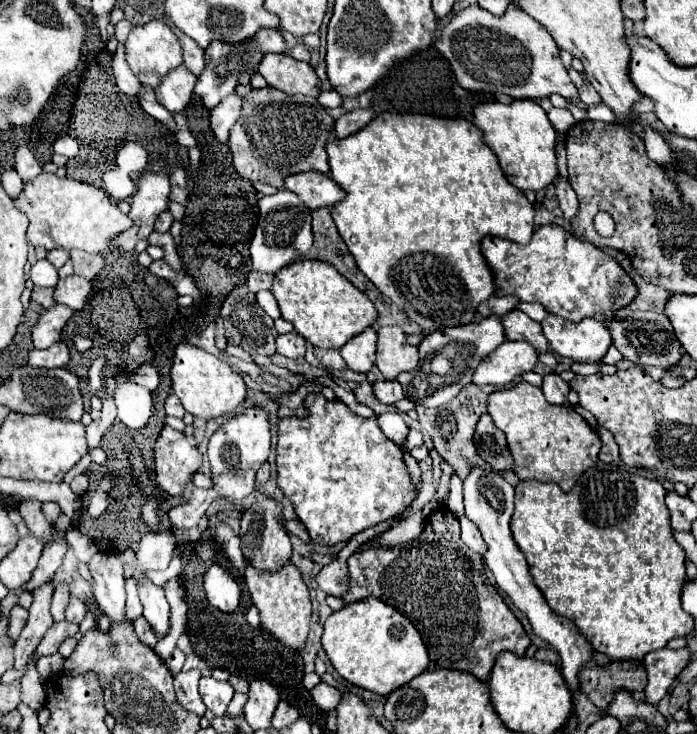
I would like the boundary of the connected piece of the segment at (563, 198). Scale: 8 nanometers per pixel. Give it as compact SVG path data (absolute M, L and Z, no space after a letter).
M568 180L556 182L556 198L558 198L558 204L560 204L564 218L572 220L578 212L578 198L576 198L576 192L572 190L572 186L568 184Z

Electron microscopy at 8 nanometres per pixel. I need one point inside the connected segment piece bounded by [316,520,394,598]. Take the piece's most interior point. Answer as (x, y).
(333, 579)

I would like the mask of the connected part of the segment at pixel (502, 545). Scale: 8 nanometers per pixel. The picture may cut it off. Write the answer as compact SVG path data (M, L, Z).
M472 466L470 474L464 480L464 510L466 510L468 520L472 520L478 526L478 530L488 546L484 562L492 570L496 584L510 596L512 604L526 614L534 634L558 650L558 654L562 658L562 676L564 676L570 692L578 692L580 690L578 672L584 664L594 662L594 658L592 658L594 648L588 644L588 640L584 640L584 636L580 634L576 624L572 624L568 618L560 618L556 612L550 610L542 592L532 582L524 554L518 550L516 542L512 540L512 532L510 532L510 516L514 512L514 488L504 480L502 474L486 474L484 468Z

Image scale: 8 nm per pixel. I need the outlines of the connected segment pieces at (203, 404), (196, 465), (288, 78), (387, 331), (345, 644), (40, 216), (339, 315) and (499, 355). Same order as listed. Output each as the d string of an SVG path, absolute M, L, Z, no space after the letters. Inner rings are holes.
M180 344L172 362L172 392L180 398L186 412L202 420L216 420L228 412L236 412L246 398L246 384L224 360L190 344Z
M164 426L154 446L156 480L170 496L184 494L186 484L202 466L202 454L194 436Z
M266 54L258 66L258 72L266 78L270 88L276 88L284 94L320 94L320 80L310 64L298 62L288 54Z
M398 326L378 330L378 368L384 380L396 380L400 372L410 372L420 364L418 348L406 344L406 334Z
M378 598L352 602L330 614L324 624L322 646L342 678L382 696L408 684L412 678L422 674L430 662L422 636L412 622Z
M42 172L34 180L24 182L24 188L14 200L14 204L30 220L28 242L46 250L78 248L88 254L100 254L102 250L106 250L114 236L132 226L132 220L122 214L116 204L110 202L104 190L70 178L58 178L56 174L48 172Z
M296 260L274 276L272 294L278 300L282 318L312 346L342 348L350 338L374 324L378 312L370 298L350 284L334 266L322 260Z
M506 340L480 362L480 366L474 372L474 384L504 386L516 376L534 370L536 362L538 352L530 344Z

